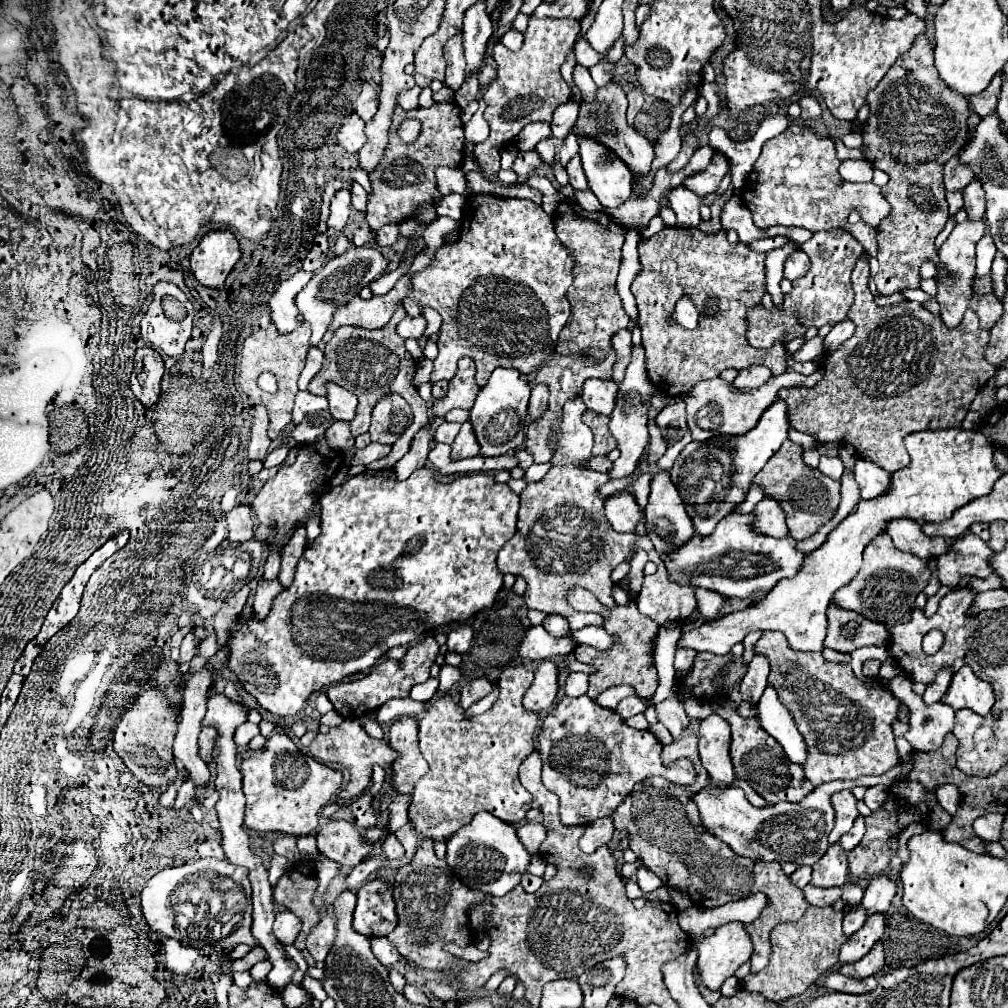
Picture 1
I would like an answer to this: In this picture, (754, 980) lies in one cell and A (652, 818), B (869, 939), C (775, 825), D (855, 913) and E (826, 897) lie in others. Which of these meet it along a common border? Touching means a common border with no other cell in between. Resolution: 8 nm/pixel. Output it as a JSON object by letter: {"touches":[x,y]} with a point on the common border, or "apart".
{"A":{"touches":[770,939]},"B":{"touches":[839,951]},"C":"apart","D":{"touches":[842,927]},"E":{"touches":[821,906]}}

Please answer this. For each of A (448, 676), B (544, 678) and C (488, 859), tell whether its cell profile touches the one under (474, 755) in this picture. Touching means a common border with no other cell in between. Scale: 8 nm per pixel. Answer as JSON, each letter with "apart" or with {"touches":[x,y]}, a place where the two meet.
{"A":{"touches":[438,698]},"B":{"touches":[524,695]},"C":{"touches":[474,815]}}

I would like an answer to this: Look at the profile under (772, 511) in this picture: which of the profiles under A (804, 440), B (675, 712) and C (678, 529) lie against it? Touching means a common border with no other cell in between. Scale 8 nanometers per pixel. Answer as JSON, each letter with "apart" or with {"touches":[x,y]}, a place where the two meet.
{"A":"apart","B":"apart","C":"apart"}

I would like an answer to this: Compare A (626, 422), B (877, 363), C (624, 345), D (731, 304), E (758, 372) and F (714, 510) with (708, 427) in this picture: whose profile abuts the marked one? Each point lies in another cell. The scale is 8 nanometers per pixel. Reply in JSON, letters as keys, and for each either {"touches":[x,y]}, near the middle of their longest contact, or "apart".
{"A":"apart","B":{"touches":[802,385]},"C":"apart","D":{"touches":[698,382]},"E":{"touches":[749,388]},"F":{"touches":[737,434]}}

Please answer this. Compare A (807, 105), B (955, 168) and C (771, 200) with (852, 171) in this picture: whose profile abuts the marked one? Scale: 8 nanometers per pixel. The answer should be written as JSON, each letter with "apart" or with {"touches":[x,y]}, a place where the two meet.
{"A":"apart","B":"apart","C":{"touches":[848,181]}}

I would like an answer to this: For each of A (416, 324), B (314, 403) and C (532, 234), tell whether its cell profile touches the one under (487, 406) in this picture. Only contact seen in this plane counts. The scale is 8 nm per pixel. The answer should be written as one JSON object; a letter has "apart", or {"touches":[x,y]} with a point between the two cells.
{"A":"apart","B":"apart","C":{"touches":[504,367]}}

